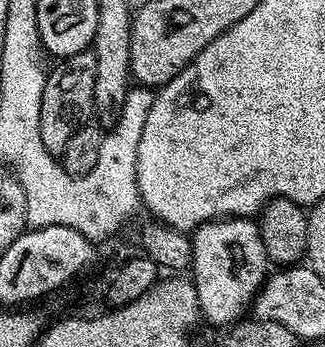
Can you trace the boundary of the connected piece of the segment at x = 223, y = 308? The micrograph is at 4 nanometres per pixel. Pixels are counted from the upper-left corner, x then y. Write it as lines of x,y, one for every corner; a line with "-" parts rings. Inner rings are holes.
251,217
212,219
196,227
190,241
189,271
197,289
200,316
215,323
216,328
240,322
269,278
269,260
258,222

